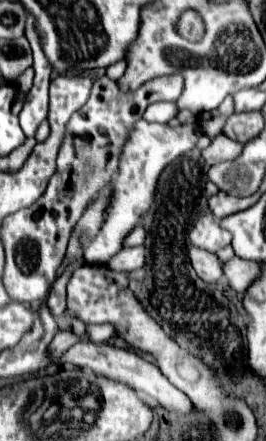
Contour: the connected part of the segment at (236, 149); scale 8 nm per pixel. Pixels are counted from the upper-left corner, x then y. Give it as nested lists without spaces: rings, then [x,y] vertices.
[[[218,134],[202,154],[210,166],[216,166],[218,162],[238,158],[238,154],[242,154],[242,142],[234,142],[232,138],[226,138],[226,134]]]

